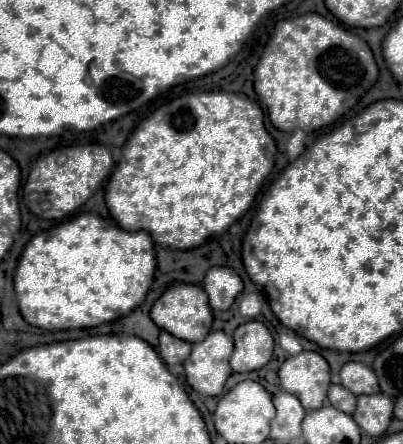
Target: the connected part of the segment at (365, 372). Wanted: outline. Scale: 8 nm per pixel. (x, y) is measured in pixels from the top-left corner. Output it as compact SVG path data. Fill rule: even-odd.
M351 361L345 363L339 371L341 385L349 389L353 395L373 395L379 393L379 381L371 367L363 363Z

